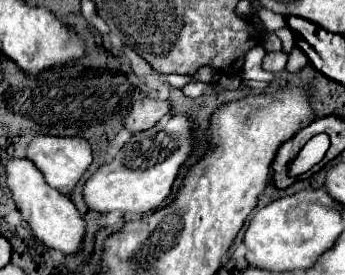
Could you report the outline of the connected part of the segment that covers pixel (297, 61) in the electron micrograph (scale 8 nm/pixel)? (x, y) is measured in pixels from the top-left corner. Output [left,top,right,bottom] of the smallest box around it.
[286,47,308,73]

